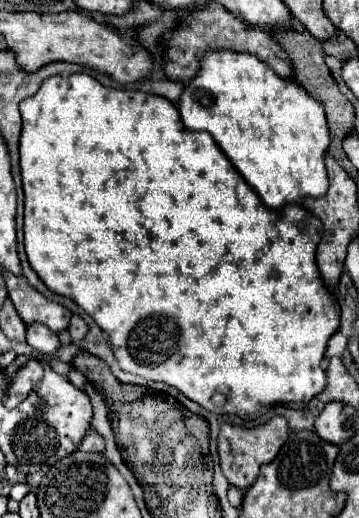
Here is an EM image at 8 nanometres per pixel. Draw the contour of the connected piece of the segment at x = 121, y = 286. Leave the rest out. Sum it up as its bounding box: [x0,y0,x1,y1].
[19,73,339,419]

